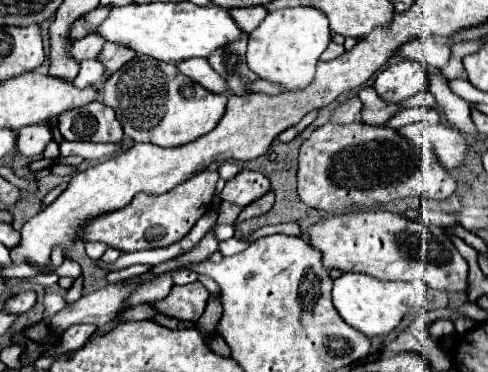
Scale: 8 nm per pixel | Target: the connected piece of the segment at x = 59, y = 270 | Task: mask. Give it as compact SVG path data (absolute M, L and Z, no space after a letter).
M65 259L59 267L41 267L41 271L49 271L49 273L55 273L55 275L69 275L69 277L73 277L73 279L77 279L77 277L81 277L83 275L83 269L79 267L79 263L75 263L73 259Z

